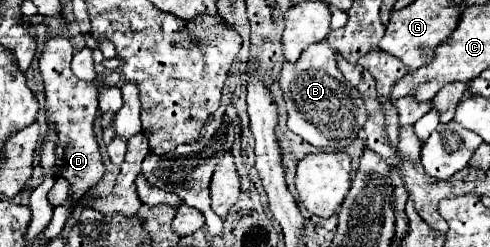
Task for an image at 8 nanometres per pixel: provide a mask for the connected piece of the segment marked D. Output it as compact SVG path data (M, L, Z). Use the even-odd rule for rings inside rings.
M57 36L45 44L45 50L39 58L39 66L45 84L47 124L57 134L55 178L65 178L69 182L69 194L71 194L69 200L79 202L97 182L103 180L105 166L103 166L103 156L93 126L97 118L97 88L89 82L79 80L71 72L71 60L73 60L71 40Z

